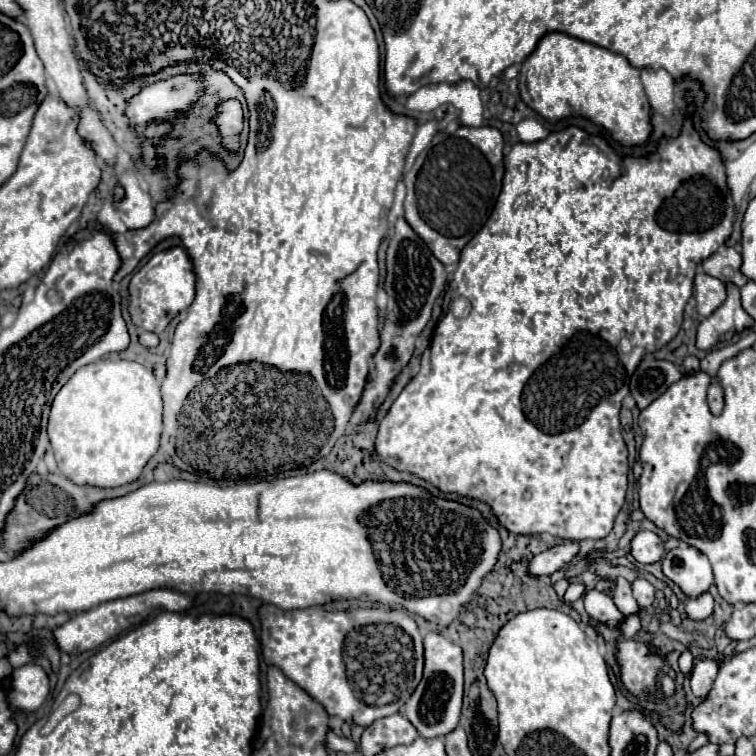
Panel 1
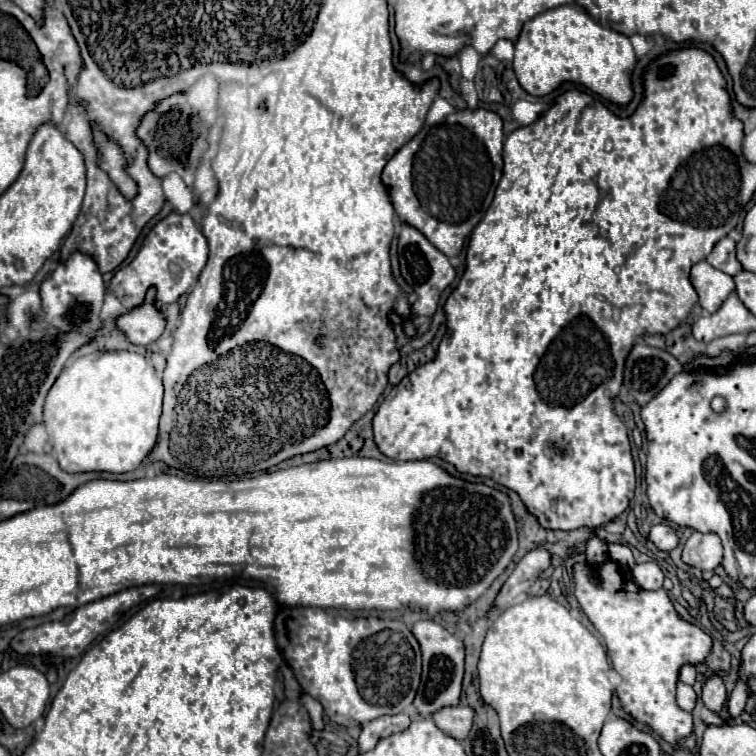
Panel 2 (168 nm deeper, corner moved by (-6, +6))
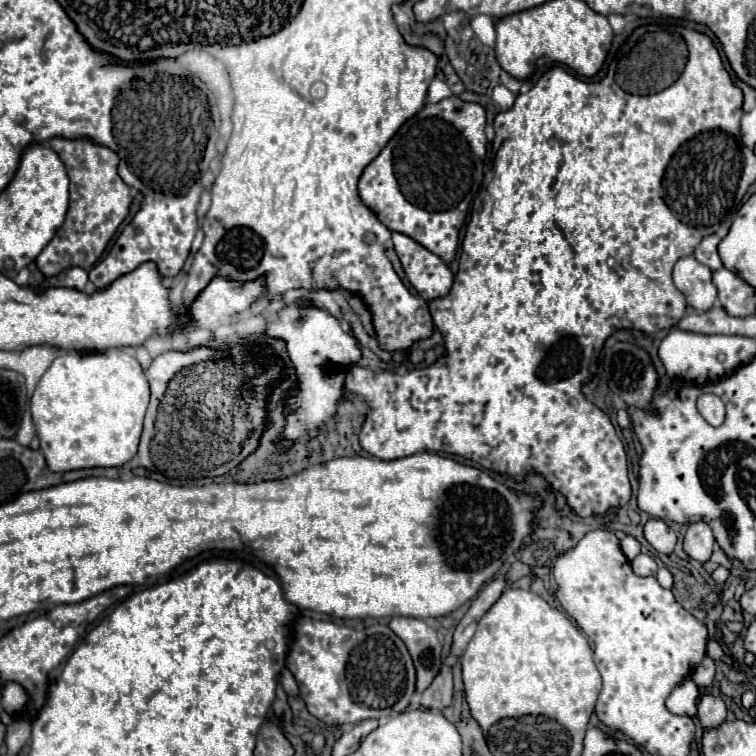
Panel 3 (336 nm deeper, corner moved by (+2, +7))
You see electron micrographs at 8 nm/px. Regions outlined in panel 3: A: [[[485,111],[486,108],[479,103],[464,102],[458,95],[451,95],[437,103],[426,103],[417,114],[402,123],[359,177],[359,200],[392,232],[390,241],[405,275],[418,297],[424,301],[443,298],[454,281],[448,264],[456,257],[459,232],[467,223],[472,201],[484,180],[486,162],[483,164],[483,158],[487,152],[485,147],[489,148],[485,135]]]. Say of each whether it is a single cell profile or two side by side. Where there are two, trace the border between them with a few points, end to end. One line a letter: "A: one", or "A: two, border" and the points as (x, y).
A: two, border (392, 232), (399, 231), (408, 235), (414, 241), (435, 253), (447, 264)

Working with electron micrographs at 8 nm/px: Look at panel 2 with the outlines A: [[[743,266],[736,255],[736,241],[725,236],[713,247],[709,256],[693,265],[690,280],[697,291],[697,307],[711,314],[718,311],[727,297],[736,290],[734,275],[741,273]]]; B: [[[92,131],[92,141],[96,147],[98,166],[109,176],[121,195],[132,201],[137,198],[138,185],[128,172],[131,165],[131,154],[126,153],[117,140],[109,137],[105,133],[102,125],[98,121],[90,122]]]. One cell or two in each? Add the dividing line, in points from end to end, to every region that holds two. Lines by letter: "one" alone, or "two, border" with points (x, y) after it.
A: two, border (703, 260), (706, 260), (732, 277)
B: one

